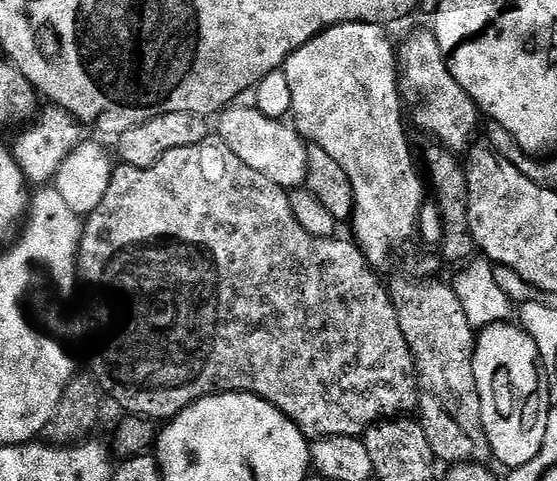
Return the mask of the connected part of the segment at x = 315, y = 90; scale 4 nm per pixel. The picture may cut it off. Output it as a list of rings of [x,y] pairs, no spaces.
[[[341,22],[335,26],[327,26],[312,40],[308,40],[308,44],[304,44],[298,50],[293,50],[287,56],[284,63],[284,71],[288,78],[289,87],[292,90],[292,102],[290,114],[292,115],[293,125],[296,127],[299,134],[307,143],[324,148],[324,152],[328,152],[328,156],[332,156],[332,160],[336,160],[336,164],[340,164],[340,168],[344,168],[344,172],[348,172],[348,180],[352,184],[352,192],[354,193],[354,212],[352,215],[352,227],[354,226],[353,241],[356,243],[362,255],[368,259],[371,266],[375,268],[382,268],[387,265],[384,261],[384,254],[378,254],[376,248],[378,244],[382,244],[384,236],[378,236],[378,214],[374,214],[374,194],[378,192],[406,192],[406,200],[408,208],[406,210],[406,220],[410,220],[412,216],[420,216],[416,213],[416,202],[424,202],[424,182],[418,179],[418,170],[414,167],[414,158],[410,155],[410,142],[406,139],[406,126],[402,123],[402,105],[404,99],[398,89],[398,63],[396,61],[396,46],[395,43],[390,43],[390,38],[385,34],[383,27],[376,22]]]

